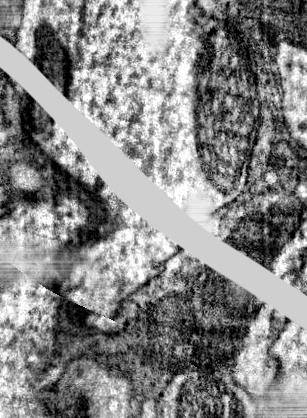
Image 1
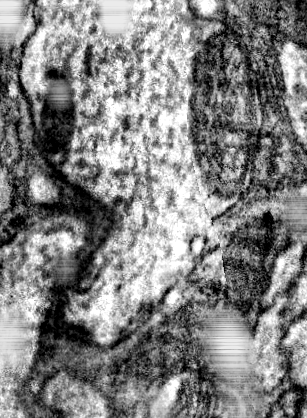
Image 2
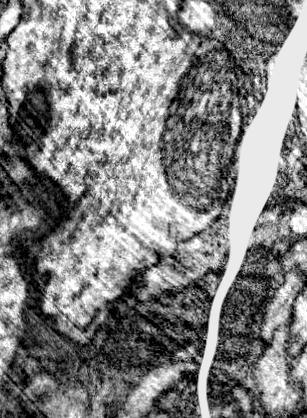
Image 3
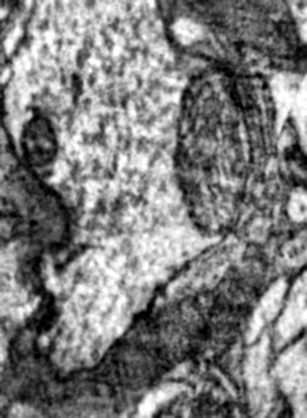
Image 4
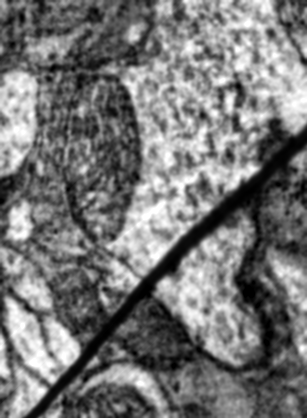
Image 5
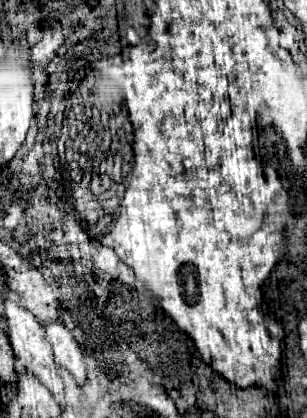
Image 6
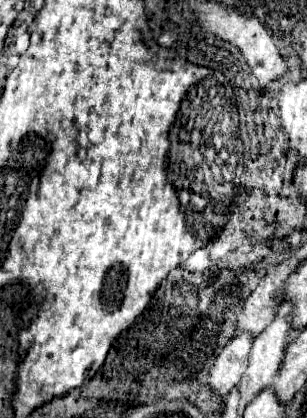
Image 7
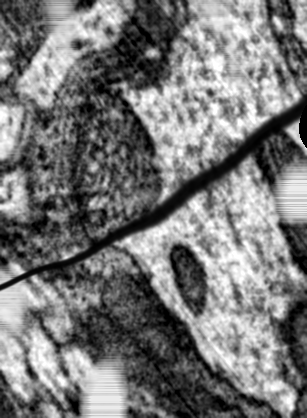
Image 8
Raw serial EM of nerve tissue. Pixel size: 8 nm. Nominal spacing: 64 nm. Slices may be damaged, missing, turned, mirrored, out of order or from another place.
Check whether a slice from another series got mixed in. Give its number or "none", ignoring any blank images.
none

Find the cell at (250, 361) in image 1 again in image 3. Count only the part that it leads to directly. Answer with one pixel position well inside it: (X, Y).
(280, 398)

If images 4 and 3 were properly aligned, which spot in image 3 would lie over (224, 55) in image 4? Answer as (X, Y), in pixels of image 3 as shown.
(225, 41)

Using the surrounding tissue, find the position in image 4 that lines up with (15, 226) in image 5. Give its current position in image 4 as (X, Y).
(303, 206)

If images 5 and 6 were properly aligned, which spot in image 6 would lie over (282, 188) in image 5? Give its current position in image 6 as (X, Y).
(295, 202)

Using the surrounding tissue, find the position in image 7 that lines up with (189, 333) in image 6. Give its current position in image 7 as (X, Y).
(117, 333)

